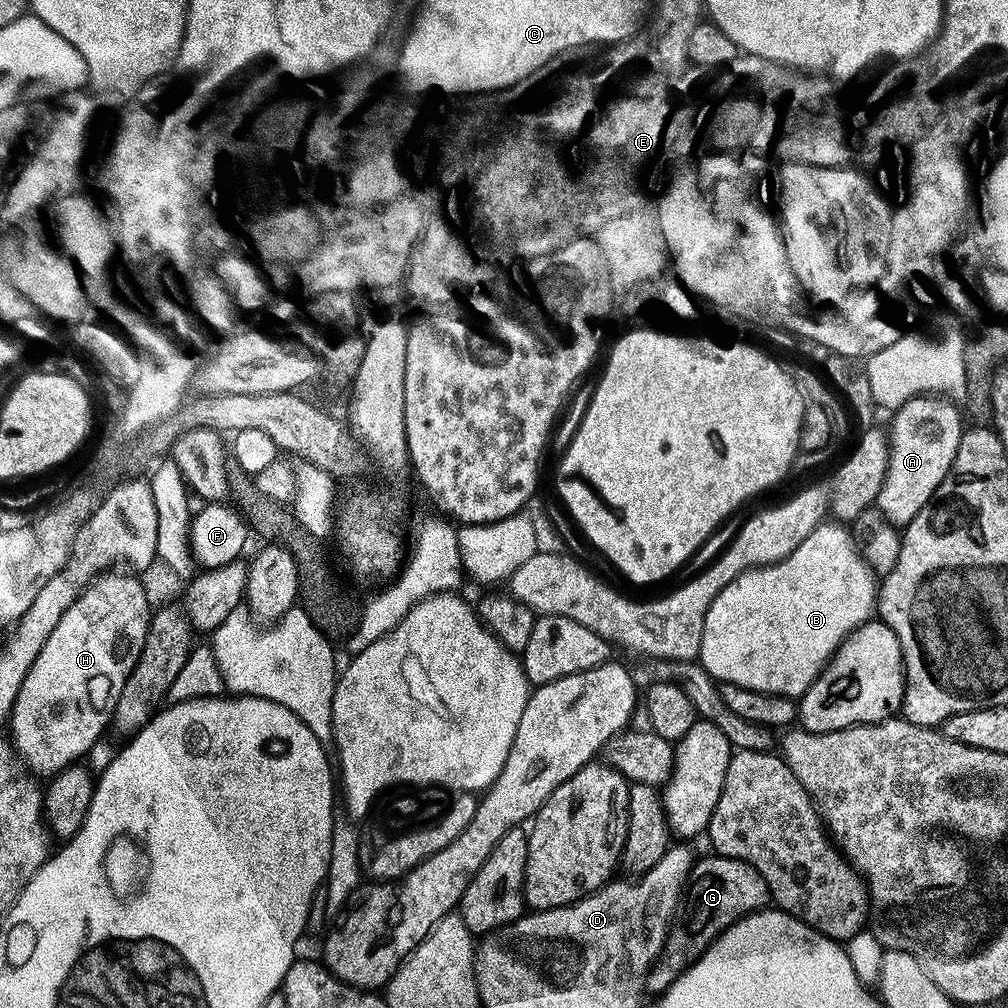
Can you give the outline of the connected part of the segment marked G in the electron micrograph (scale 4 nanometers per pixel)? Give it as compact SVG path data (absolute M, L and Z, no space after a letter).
M707 855L701 860L699 857L692 865L686 891L680 897L674 919L664 937L664 948L648 971L646 988L649 993L665 992L680 977L681 972L685 972L711 946L721 932L751 912L761 911L769 903L766 878L762 878L754 866L734 858Z

